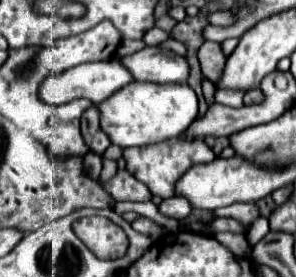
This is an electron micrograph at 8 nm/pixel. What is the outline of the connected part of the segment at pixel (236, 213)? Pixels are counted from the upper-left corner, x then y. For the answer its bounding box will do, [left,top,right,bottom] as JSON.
[215,204,259,228]

